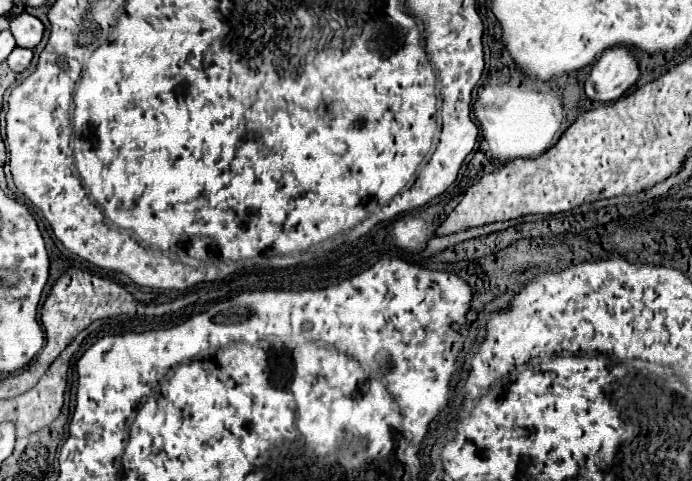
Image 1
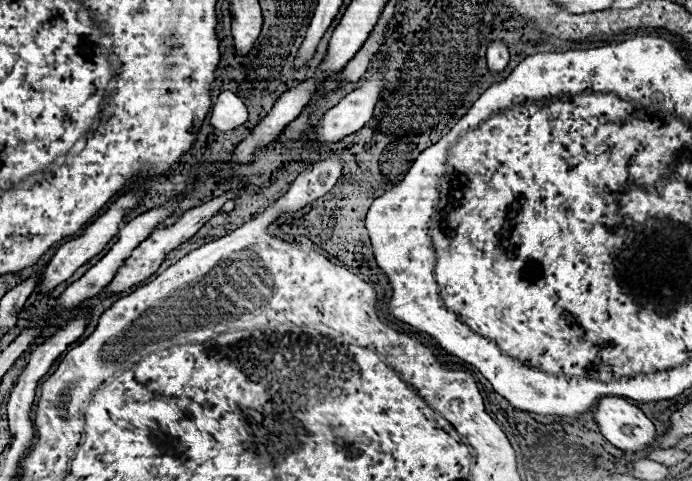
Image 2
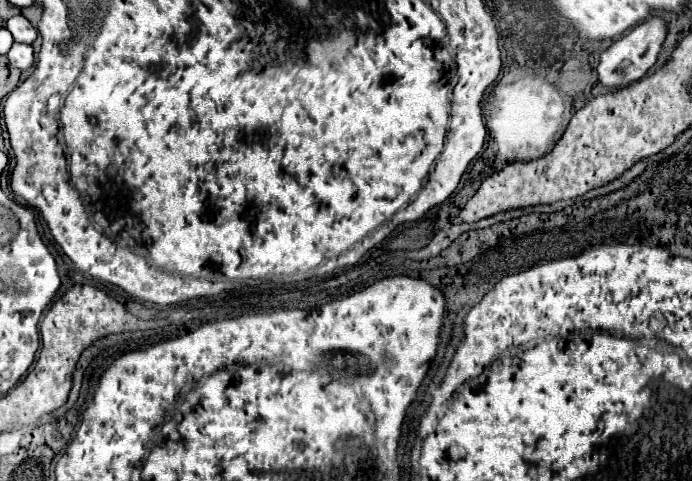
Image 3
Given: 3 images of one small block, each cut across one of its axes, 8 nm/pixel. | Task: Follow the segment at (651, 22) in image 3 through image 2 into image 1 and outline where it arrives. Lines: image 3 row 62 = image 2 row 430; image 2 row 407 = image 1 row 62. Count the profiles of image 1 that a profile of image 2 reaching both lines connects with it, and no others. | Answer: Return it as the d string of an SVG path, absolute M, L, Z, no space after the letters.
M618 46L606 50L592 66L586 80L586 96L592 102L618 100L638 78L638 64L630 48Z

